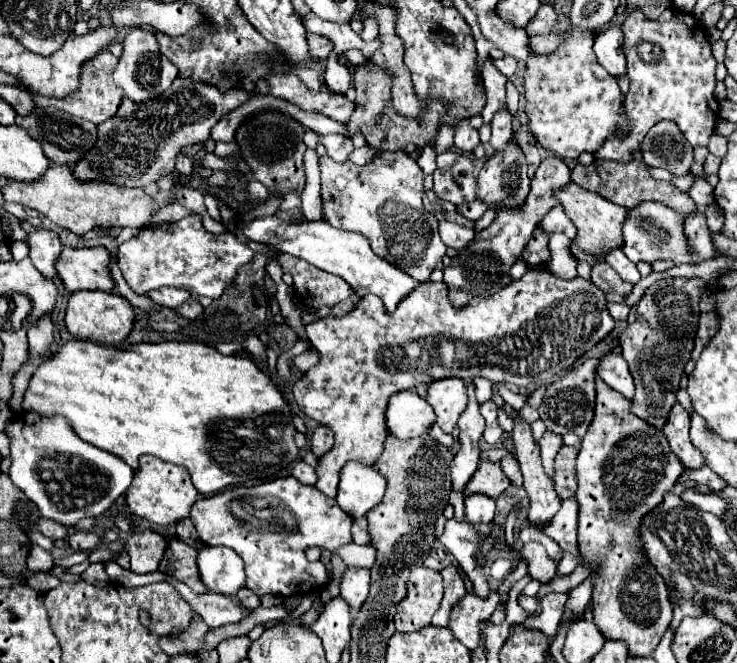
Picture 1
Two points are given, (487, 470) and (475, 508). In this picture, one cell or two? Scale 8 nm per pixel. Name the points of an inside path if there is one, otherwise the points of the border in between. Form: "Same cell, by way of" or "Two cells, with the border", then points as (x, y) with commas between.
Two cells, with the border (465, 497), (473, 496), (475, 493), (482, 493), (484, 496), (488, 496), (488, 498), (493, 498), (496, 501)

